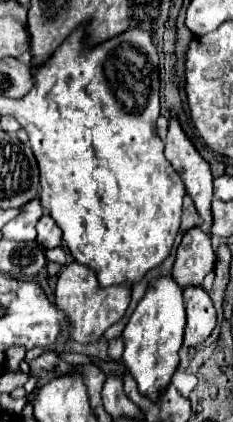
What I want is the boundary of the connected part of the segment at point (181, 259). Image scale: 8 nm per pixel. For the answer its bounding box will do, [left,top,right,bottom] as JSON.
[172,228,214,288]

